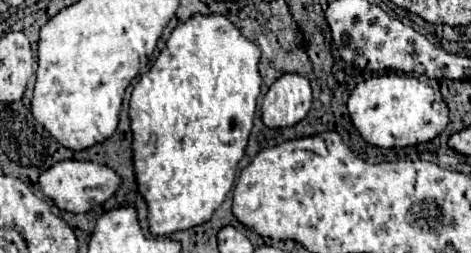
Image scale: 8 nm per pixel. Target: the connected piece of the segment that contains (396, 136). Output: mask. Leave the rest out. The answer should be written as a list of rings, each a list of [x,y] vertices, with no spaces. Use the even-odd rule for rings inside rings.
[[[410,75],[370,77],[356,85],[348,97],[348,113],[362,135],[374,147],[410,147],[438,137],[448,125],[448,107],[438,89]]]

